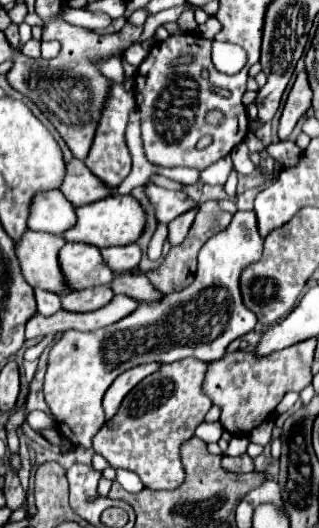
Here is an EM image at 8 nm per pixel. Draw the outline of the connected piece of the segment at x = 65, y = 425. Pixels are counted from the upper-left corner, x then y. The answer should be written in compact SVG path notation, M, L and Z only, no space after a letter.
M238 211L228 229L210 237L200 249L198 273L192 285L164 295L162 301L152 305L140 305L132 315L114 325L90 333L66 331L56 341L48 357L44 395L54 419L62 429L70 429L74 443L92 447L92 437L104 425L102 397L120 373L152 361L174 363L184 357L216 361L224 357L234 339L254 329L256 315L244 307L238 281L242 269L260 259L262 241L256 213Z

